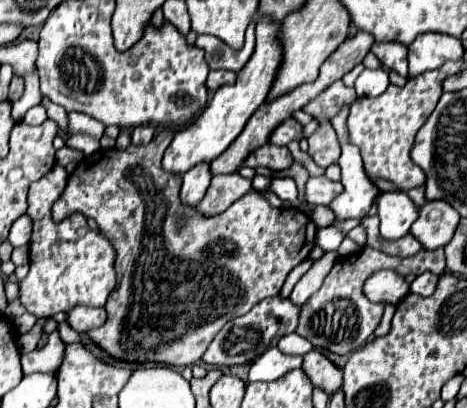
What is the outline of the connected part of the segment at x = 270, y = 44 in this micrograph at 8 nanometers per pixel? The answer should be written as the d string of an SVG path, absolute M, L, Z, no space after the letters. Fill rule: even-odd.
M265 16L257 18L257 24L255 24L257 46L255 46L253 56L243 66L243 70L237 72L237 82L221 86L213 94L213 98L207 102L203 112L189 126L185 126L183 130L179 130L175 134L171 146L165 150L165 158L163 158L163 168L167 172L185 174L199 162L215 160L241 134L241 130L245 128L251 114L265 102L265 98L273 86L273 80L281 68L281 60L283 60L281 50L283 48L281 48L277 32L279 32L279 24L275 24L273 20L269 20Z

